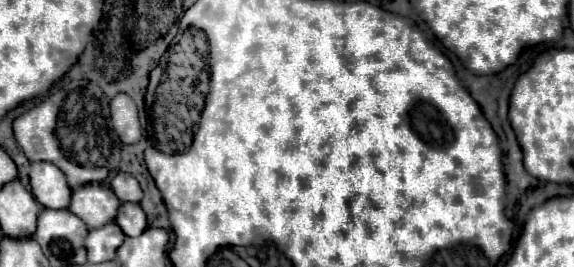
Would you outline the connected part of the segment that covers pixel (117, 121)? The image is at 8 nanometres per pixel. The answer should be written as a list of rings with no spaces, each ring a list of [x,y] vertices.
[[[116,94],[110,102],[112,126],[124,144],[136,144],[142,136],[136,104],[128,94]]]

